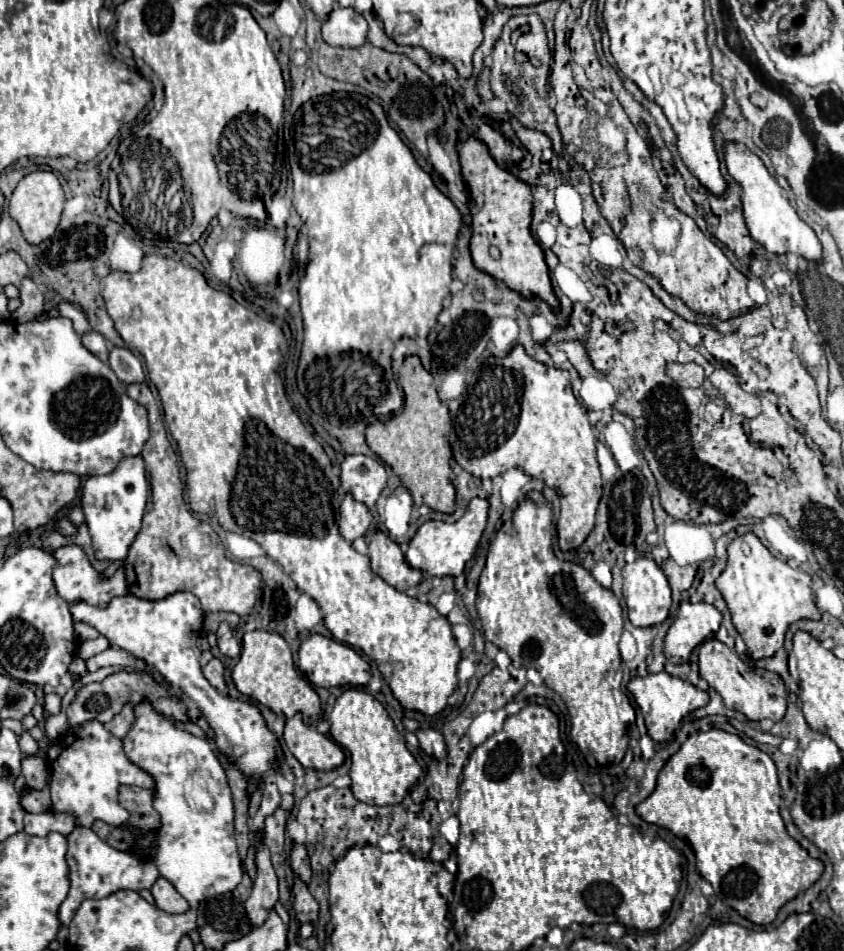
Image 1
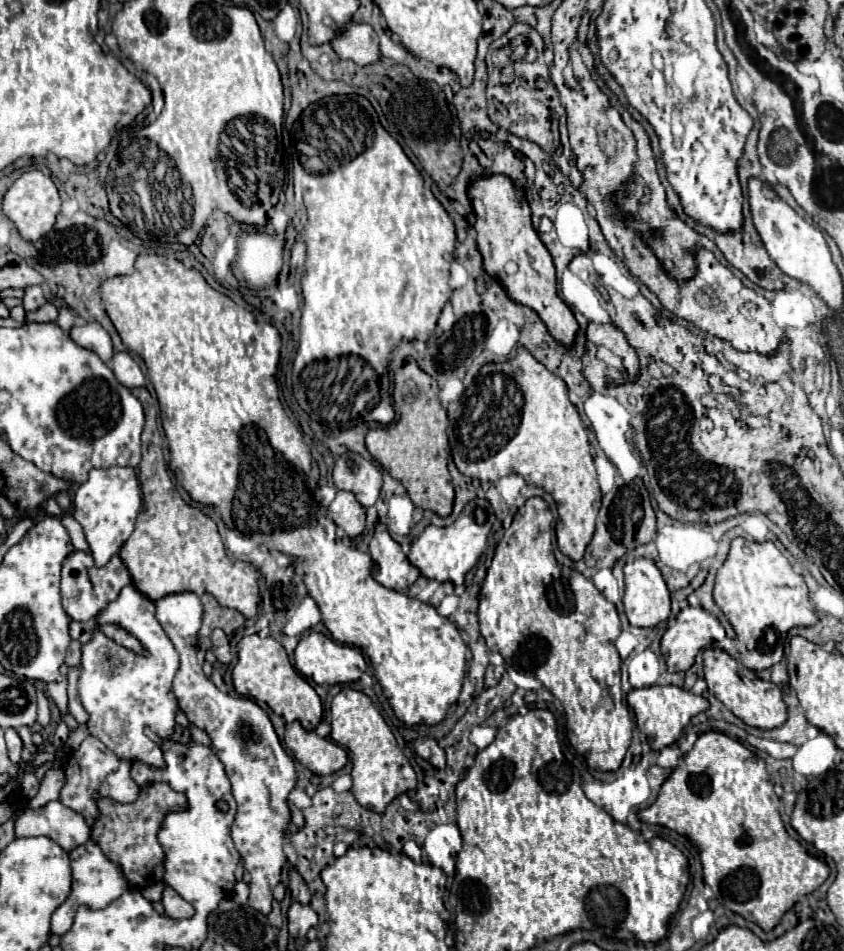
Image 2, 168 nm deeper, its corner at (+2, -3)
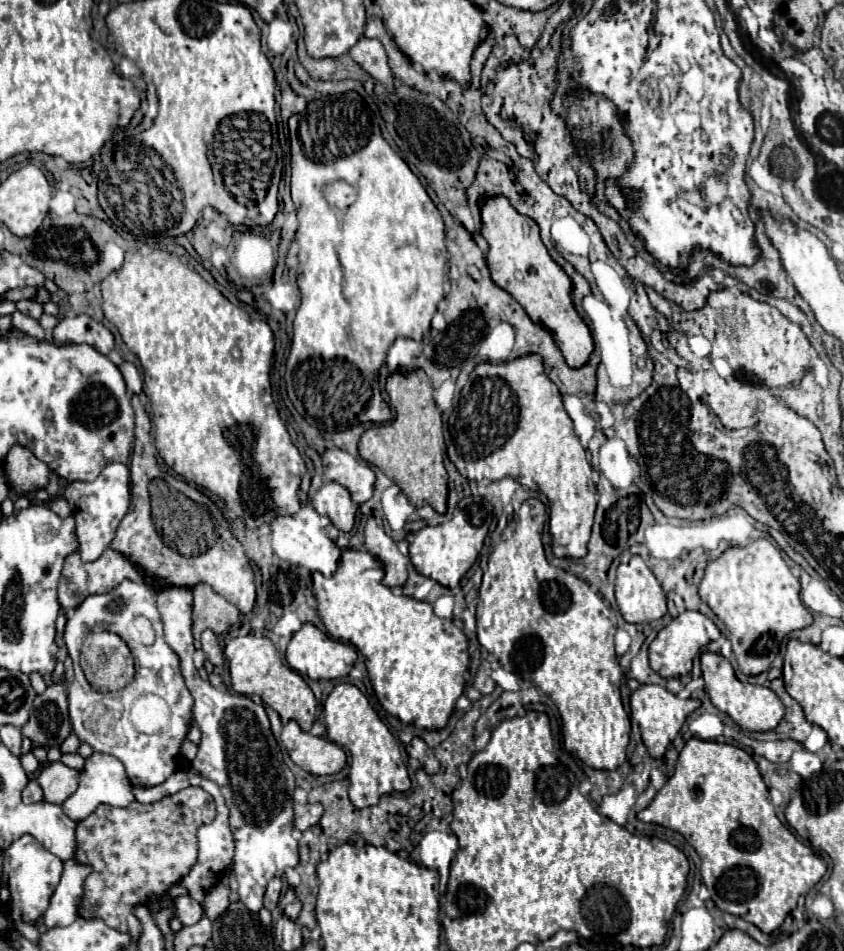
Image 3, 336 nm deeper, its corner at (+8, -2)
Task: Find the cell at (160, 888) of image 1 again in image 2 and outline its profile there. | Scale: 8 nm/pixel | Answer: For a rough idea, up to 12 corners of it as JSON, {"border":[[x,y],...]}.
{"border":[[166,888],[162,904],[170,918],[192,918],[194,906],[174,888]]}

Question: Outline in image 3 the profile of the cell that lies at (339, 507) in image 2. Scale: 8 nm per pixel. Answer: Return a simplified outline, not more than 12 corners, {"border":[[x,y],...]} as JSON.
{"border":[[332,481],[312,497],[340,531],[352,531],[356,505]]}

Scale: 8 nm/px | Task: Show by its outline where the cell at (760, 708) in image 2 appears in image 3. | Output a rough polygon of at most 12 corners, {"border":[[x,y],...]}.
{"border":[[720,653],[700,655],[714,707],[748,731],[770,731],[784,705],[738,681]]}

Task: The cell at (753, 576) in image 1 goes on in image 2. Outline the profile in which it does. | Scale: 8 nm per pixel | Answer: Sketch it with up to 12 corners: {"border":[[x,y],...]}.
{"border":[[732,540],[714,602],[748,670],[818,622],[804,578],[774,546]]}

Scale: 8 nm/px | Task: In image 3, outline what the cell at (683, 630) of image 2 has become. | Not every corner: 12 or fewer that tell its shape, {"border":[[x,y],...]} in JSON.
{"border":[[700,611],[674,617],[650,643],[650,667],[686,675],[720,637]]}

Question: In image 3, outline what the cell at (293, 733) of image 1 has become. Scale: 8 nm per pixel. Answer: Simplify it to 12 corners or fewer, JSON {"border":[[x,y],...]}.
{"border":[[284,725],[290,759],[312,775],[346,765],[340,745]]}

